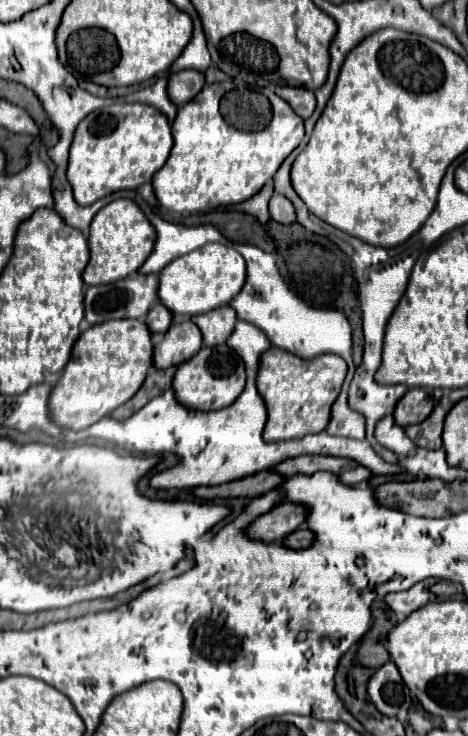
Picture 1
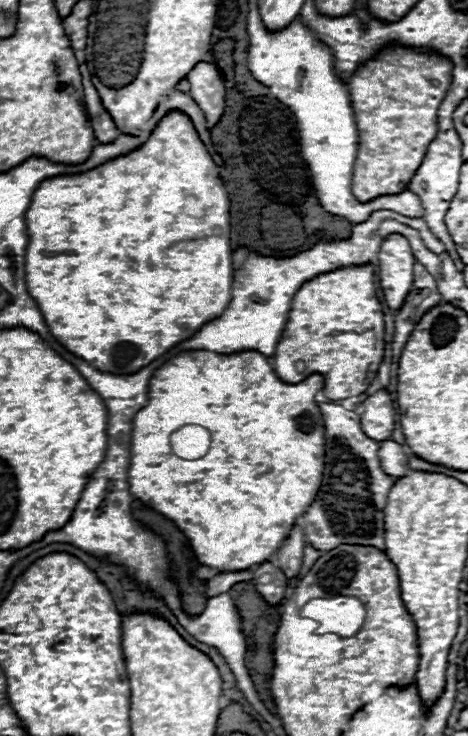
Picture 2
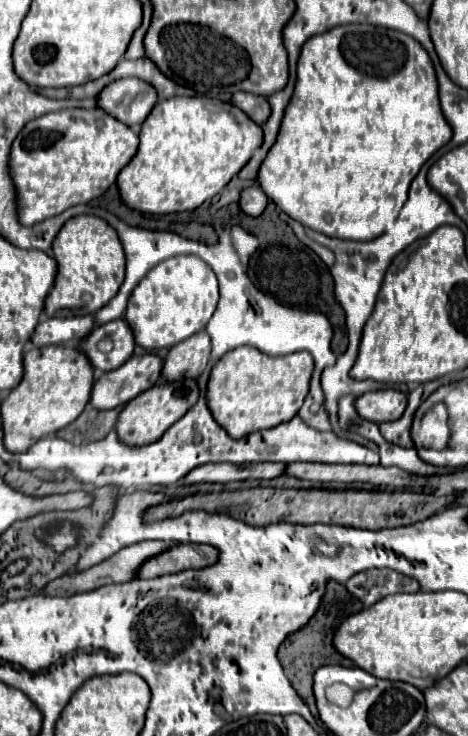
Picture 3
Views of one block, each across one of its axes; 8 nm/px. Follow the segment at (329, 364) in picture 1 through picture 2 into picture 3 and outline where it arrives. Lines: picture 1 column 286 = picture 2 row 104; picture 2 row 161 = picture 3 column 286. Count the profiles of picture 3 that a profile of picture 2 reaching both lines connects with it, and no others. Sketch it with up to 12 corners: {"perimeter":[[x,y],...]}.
{"perimeter":[[308,352],[224,354],[208,406],[232,438],[292,420],[310,390]]}

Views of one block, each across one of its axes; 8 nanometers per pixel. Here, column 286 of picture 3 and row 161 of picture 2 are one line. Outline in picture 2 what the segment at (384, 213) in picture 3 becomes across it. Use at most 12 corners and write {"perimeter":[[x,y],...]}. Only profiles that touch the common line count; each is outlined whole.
{"perimeter":[[190,116],[38,184],[26,284],[132,374],[232,300]]}

